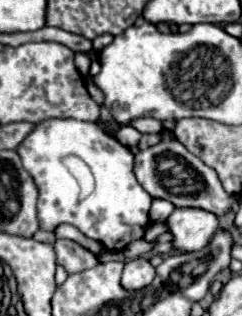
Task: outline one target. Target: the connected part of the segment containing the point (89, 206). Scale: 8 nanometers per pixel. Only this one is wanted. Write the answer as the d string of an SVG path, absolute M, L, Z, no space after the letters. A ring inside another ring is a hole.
M47 119L35 125L29 139L17 149L23 167L35 179L39 189L39 227L53 231L59 223L75 225L83 235L103 243L109 251L123 251L131 241L143 239L145 231L151 227L149 203L151 195L139 185L133 175L133 153L121 145L115 137L105 135L97 123L77 121L77 119ZM75 155L91 171L95 189L79 199L79 187L59 187L57 177L65 177L63 159Z

